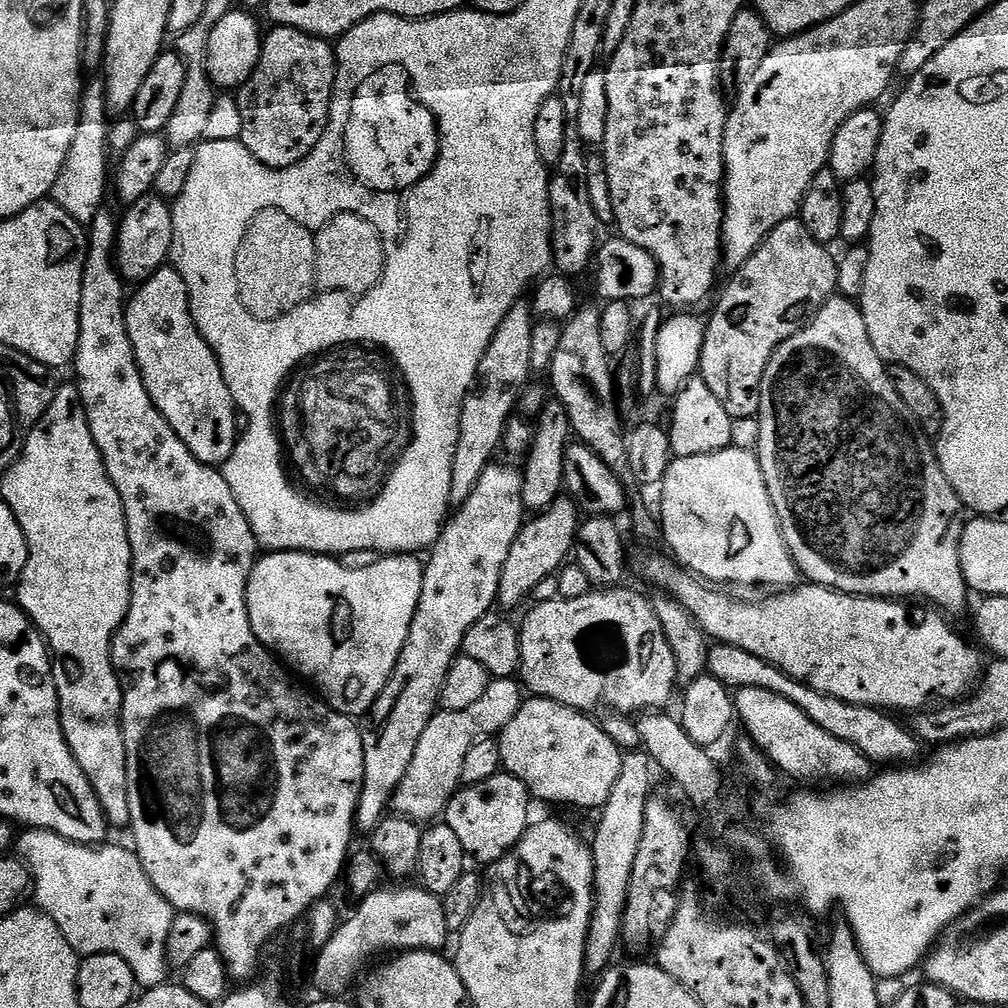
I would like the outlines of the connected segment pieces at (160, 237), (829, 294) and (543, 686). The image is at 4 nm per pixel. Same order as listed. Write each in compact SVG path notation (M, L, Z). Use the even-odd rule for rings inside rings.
M149 194L127 205L125 212L128 213L119 221L120 234L116 239L116 267L125 281L143 282L169 263L174 242L172 204L158 195Z
M798 218L784 220L778 225L769 236L762 242L762 246L753 254L752 257L745 262L741 268L735 269L731 273L732 281L723 288L719 293L718 299L715 301L716 309L712 312L712 317L707 317L706 327L704 330L704 345L702 346L702 358L700 359L700 370L698 373L699 379L706 382L706 386L710 386L710 390L714 390L715 396L718 397L718 402L722 402L722 406L726 406L726 414L730 414L733 420L741 420L742 418L750 418L756 416L760 411L760 383L766 374L766 366L770 362L770 358L778 350L778 346L785 344L788 339L794 334L798 334L804 328L805 324L815 316L816 311L832 299L836 292L836 265L837 257L831 256L829 249L825 245L820 244L814 238L814 234L810 234L810 230L806 230L806 226Z
M617 586L587 592L582 598L542 600L535 606L537 608L529 610L524 624L521 623L519 625L522 658L520 659L518 676L522 681L523 687L533 697L553 700L559 704L575 708L576 711L585 714L595 713L595 708L610 708L606 710L611 710L616 714L634 714L632 712L640 714L645 710L660 710L665 707L664 703L672 696L672 683L677 683L678 680L676 675L676 659L674 658L674 650L666 638L666 630L662 628L662 622L658 618L658 614L652 609L652 600L649 597L644 597L640 592L631 592L628 586Z

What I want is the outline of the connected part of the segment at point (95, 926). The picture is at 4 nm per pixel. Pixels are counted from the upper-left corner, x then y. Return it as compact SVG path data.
M41 828L21 831L15 841L19 859L23 860L32 873L34 881L35 907L45 912L62 930L62 938L81 957L94 954L118 954L134 970L137 985L145 989L165 983L169 979L170 965L166 954L166 938L170 938L170 922L174 922L176 912L168 901L150 882L139 856L131 847L115 848L112 842L99 846L79 844L62 838Z

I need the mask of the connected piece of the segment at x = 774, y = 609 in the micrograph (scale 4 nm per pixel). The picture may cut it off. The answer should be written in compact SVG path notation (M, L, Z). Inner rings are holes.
M654 556L649 560L649 578L696 619L705 637L721 644L738 646L822 694L830 694L834 698L864 704L870 708L897 708L900 712L916 714L941 702L959 702L965 699L981 679L981 649L975 643L967 644L956 633L955 626L948 621L951 619L943 611L911 612L904 605L907 603L896 598L851 596L811 582L777 591L773 595L776 597L765 604L743 604L742 601L727 596L724 593L727 591L709 586L681 567L675 559L664 556Z

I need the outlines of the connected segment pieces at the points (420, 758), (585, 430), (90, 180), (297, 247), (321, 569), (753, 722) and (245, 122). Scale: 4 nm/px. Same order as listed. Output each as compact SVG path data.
M493 679L486 686L486 694L482 694L482 698L474 702L474 706L457 712L437 711L426 730L422 730L422 738L418 738L410 770L406 770L406 778L402 778L394 794L391 811L397 816L406 816L417 822L435 821L443 813L452 795L462 787L462 765L466 763L466 753L470 746L474 746L474 742L481 738L499 737L510 718L518 714L525 699L519 679Z
M581 303L576 311L568 317L561 330L561 342L554 351L550 377L555 399L566 406L566 414L570 414L572 431L579 443L588 445L598 453L602 462L610 466L621 478L629 475L628 441L626 428L620 425L622 413L614 399L618 384L614 379L613 361L602 347L602 337L598 326L601 305Z
M89 79L84 85L84 95L80 97L80 117L78 118L78 134L74 134L74 142L70 145L70 154L66 154L66 162L58 174L52 187L50 198L70 218L79 224L91 226L94 218L105 207L104 195L110 192L110 168L108 172L108 130L110 113L103 79Z
M296 219L292 232L249 232L239 244L240 298L243 308L262 321L288 315L313 297L316 287L316 238Z
M269 552L261 555L248 579L250 626L271 652L319 693L324 703L343 716L363 717L382 694L402 654L402 646L406 646L424 577L424 564L416 560L419 559L412 554L388 554L374 562L374 566L346 570L339 559L328 554Z
M741 688L735 693L736 714L739 723L744 723L743 731L764 751L781 773L793 776L796 780L813 780L824 786L852 786L864 782L873 775L874 764L863 756L850 742L826 734L822 726L814 723L790 698L774 694L761 688Z
M276 26L271 30L273 32L269 36L267 33L263 37L258 66L254 70L254 74L250 74L250 78L238 90L238 95L235 97L238 109L241 110L242 114L242 132L239 141L246 146L246 150L250 150L250 154L254 154L254 158L258 158L258 162L262 162L267 168L289 168L302 162L302 158L306 158L310 154L310 150L314 150L318 146L318 142L326 130L336 86L336 54L333 45L327 39L319 36L311 36L310 33L297 28L283 26Z

